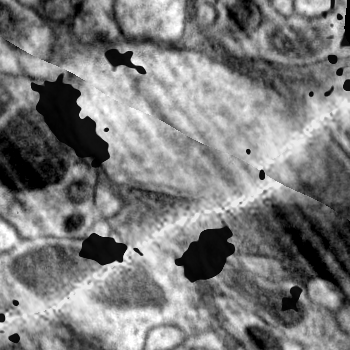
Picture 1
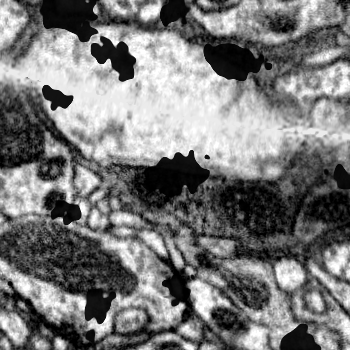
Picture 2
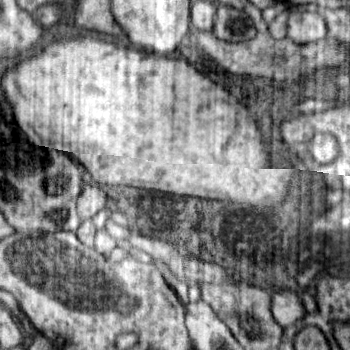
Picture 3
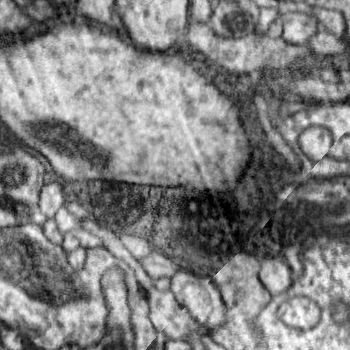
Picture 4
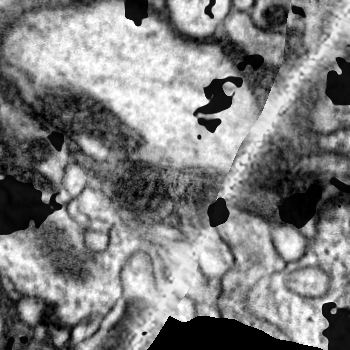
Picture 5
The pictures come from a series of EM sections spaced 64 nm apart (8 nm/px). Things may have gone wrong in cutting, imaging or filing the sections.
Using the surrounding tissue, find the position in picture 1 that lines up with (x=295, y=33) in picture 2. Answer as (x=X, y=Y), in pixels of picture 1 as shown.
(x=315, y=55)

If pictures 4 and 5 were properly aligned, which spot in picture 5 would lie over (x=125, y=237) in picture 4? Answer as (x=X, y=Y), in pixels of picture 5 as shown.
(x=149, y=221)

